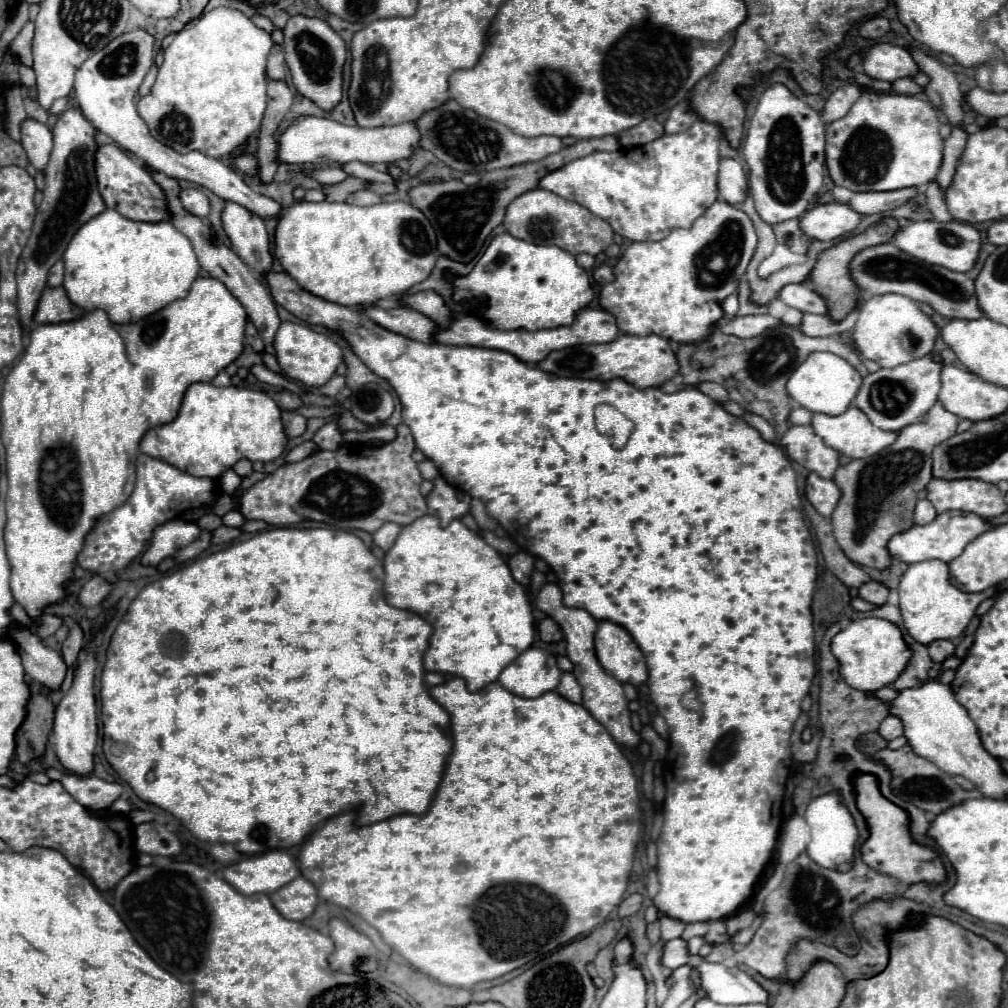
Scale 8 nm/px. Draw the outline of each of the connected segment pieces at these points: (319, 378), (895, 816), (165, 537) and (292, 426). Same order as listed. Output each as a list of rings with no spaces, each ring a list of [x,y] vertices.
[[[281,322],[273,338],[273,348],[283,374],[293,380],[299,380],[305,386],[323,386],[335,374],[337,366],[343,362],[341,348],[329,336],[295,322]]]
[[[861,778],[861,782],[857,782],[857,808],[861,810],[861,814],[865,814],[865,818],[869,818],[869,826],[873,826],[871,838],[861,848],[863,862],[867,866],[873,866],[873,870],[889,874],[903,884],[909,882],[939,884],[945,880],[943,862],[941,858],[937,858],[939,854],[931,848],[915,844],[909,838],[909,834],[905,834],[905,810],[881,798],[881,792],[877,790],[877,782],[873,782],[873,778]]]
[[[169,520],[153,532],[149,550],[141,556],[141,564],[159,564],[165,558],[171,558],[177,550],[189,546],[201,534],[195,522]]]
[[[281,412],[281,420],[287,438],[295,438],[305,432],[305,418],[299,412]]]

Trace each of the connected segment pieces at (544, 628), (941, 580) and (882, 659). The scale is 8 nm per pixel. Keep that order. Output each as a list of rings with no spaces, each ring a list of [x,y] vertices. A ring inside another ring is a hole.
[[[545,618],[541,624],[539,624],[539,636],[541,640],[545,642],[559,642],[563,638],[563,632],[559,628],[559,624],[553,620],[553,618]]]
[[[929,560],[929,562],[917,562],[907,568],[899,582],[899,610],[903,614],[905,628],[909,636],[929,646],[935,640],[953,640],[961,636],[969,624],[969,620],[975,614],[975,608],[989,596],[993,596],[995,590],[985,590],[981,594],[967,594],[955,588],[949,582],[949,568],[945,562]]]
[[[861,618],[851,622],[833,636],[831,652],[839,662],[839,674],[843,682],[863,692],[873,692],[895,682],[911,658],[911,650],[907,648],[901,630],[881,618]]]

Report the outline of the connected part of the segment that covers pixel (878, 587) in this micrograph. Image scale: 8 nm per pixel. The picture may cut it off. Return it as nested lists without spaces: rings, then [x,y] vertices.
[[[873,580],[859,586],[859,596],[861,596],[863,600],[871,602],[871,604],[877,604],[877,606],[887,600],[887,594],[889,594],[889,590],[887,590],[883,584],[873,582]]]

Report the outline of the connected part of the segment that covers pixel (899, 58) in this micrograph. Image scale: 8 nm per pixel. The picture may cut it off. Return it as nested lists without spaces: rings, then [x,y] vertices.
[[[879,42],[869,46],[867,50],[861,50],[861,58],[865,74],[875,80],[895,82],[899,78],[909,78],[919,72],[917,64],[905,48],[887,42]]]

